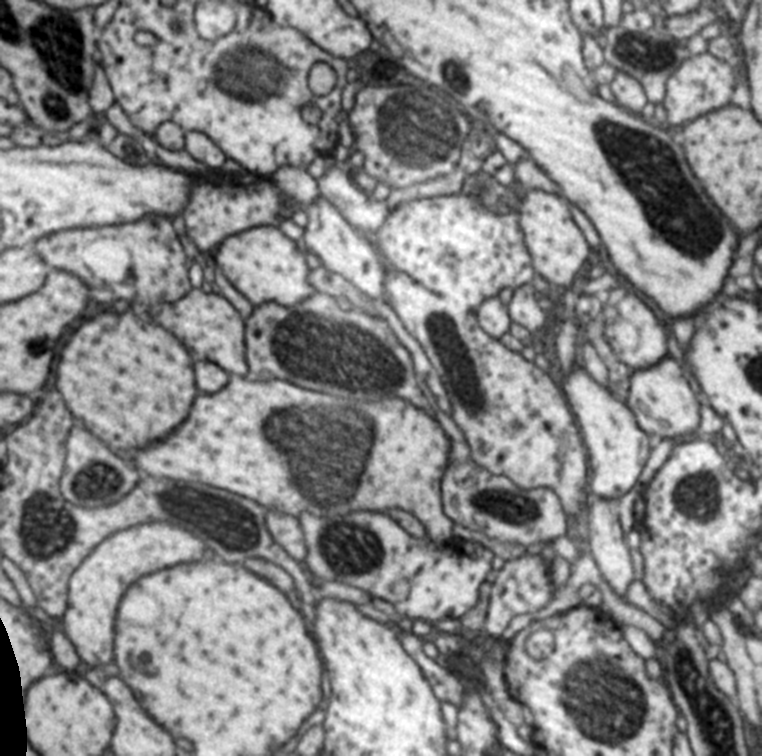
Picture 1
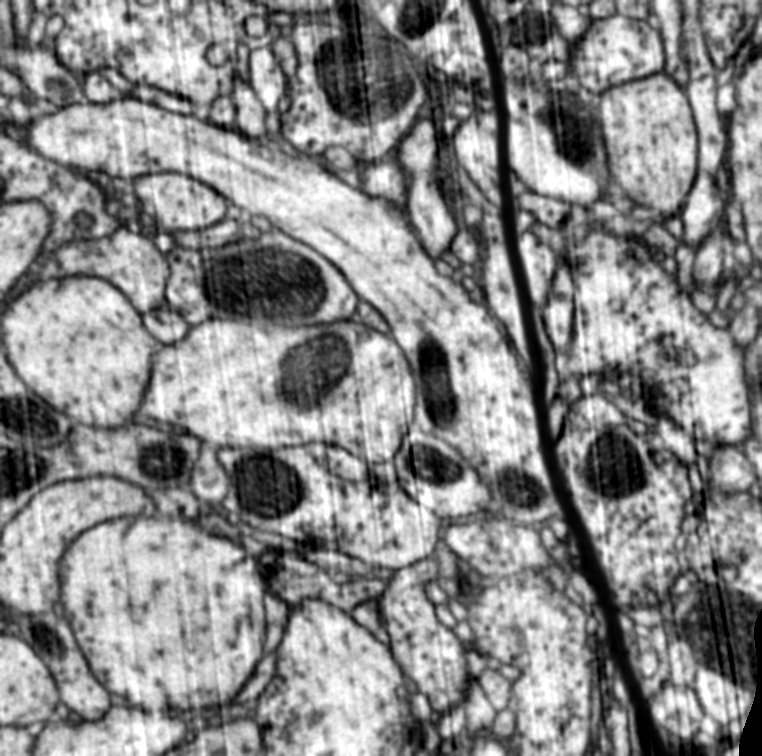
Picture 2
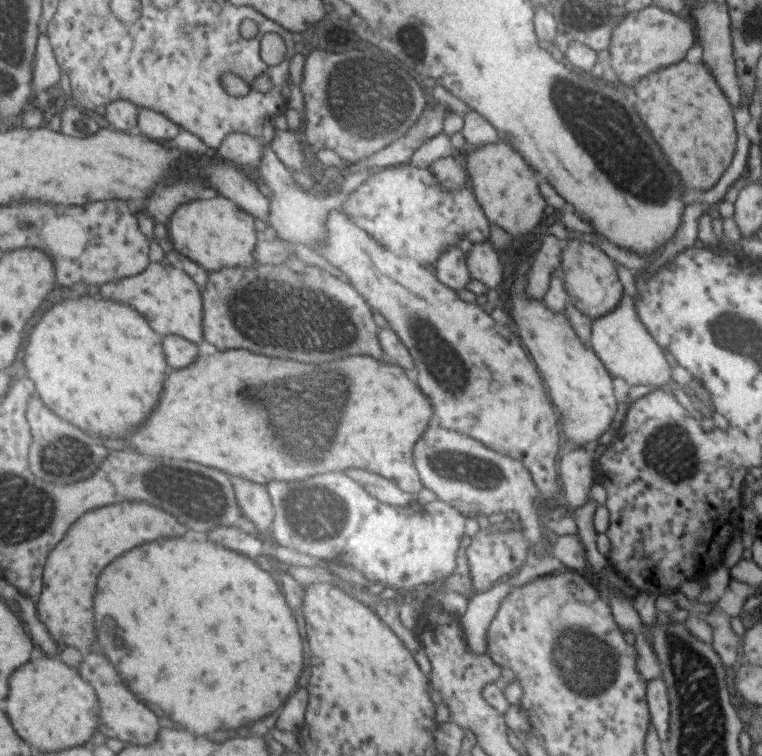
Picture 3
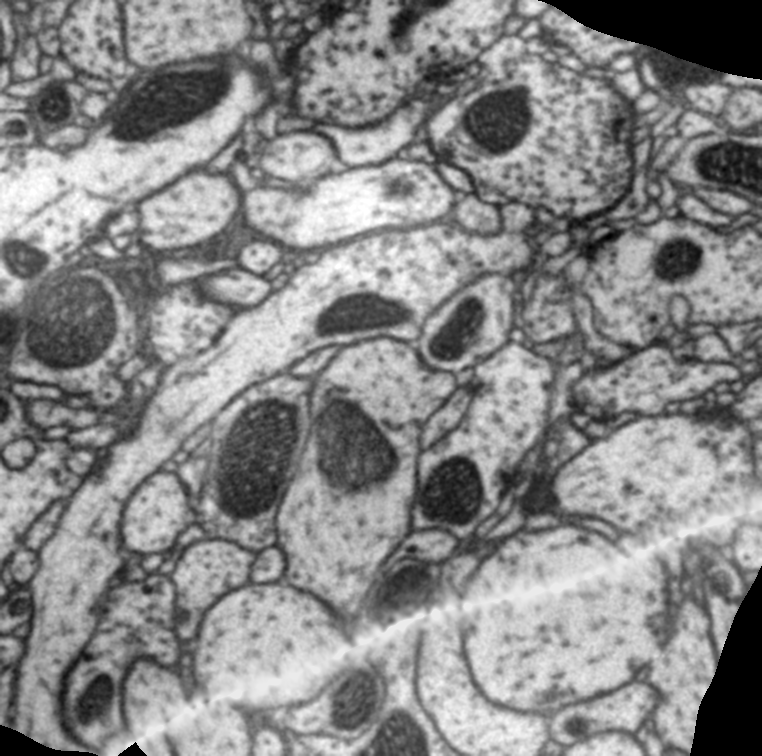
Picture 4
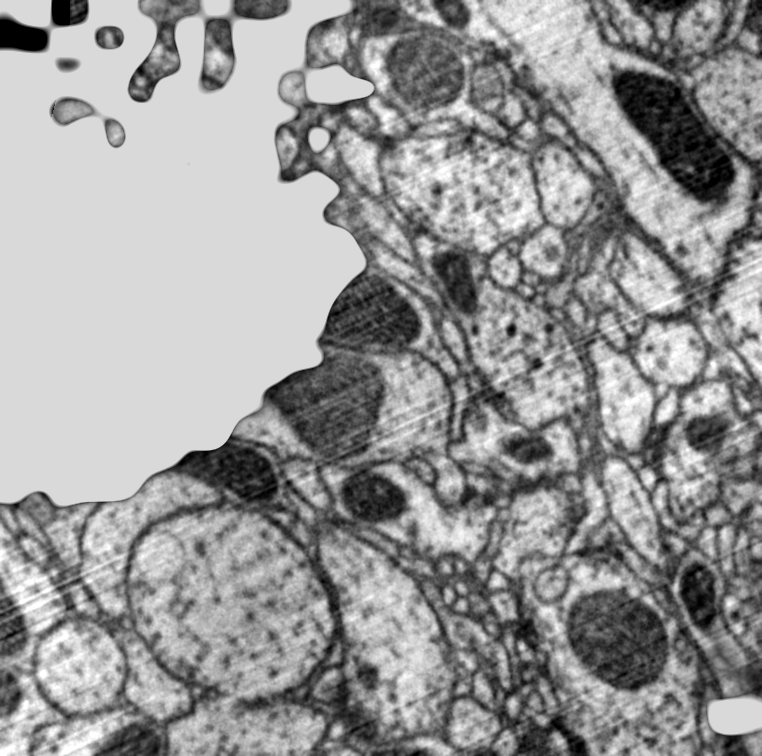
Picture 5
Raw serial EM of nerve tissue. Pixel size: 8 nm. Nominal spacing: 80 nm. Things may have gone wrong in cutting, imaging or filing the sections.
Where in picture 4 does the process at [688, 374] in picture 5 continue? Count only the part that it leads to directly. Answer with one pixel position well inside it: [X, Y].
[356, 146]

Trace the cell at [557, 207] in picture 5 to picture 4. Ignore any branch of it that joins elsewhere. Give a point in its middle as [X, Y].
[200, 205]

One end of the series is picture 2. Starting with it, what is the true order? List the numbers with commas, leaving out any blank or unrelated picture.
2, 4, 3, 1, 5

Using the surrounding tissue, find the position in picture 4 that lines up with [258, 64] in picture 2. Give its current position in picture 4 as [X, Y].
[34, 421]

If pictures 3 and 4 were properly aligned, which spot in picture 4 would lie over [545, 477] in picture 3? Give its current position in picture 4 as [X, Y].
[484, 252]

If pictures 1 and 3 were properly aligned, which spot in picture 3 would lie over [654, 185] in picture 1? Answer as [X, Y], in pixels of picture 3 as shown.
[610, 141]

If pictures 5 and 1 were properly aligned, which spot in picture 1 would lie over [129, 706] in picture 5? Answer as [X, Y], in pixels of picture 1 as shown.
[110, 755]

